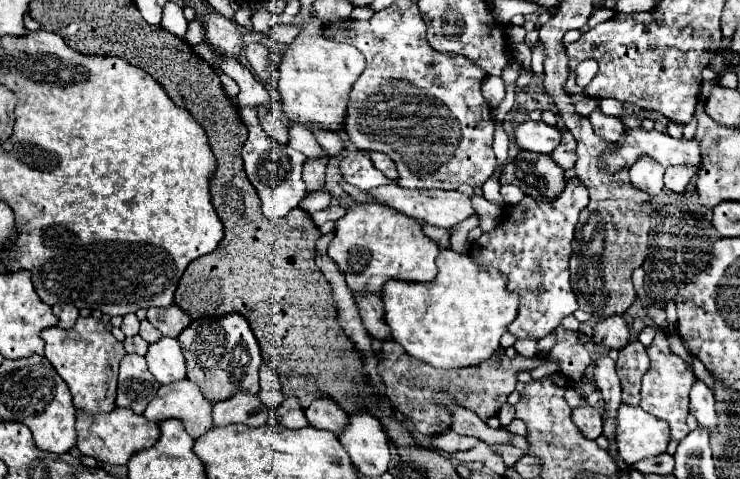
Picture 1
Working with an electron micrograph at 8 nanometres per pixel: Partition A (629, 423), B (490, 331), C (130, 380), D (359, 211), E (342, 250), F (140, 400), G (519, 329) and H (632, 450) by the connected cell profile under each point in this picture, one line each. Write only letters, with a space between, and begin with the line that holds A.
A H
B
C F
D E
G

